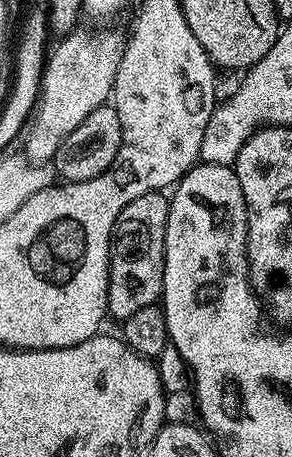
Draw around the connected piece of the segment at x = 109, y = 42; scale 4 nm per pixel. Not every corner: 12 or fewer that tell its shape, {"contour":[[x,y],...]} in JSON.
{"contour":[[65,34],[49,50],[25,156],[60,143],[114,92],[126,37]]}

